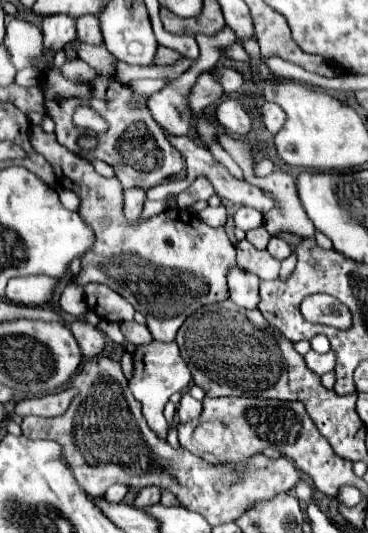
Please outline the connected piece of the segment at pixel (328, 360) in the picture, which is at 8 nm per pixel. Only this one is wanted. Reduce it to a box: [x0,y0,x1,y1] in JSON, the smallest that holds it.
[305,350,335,376]

